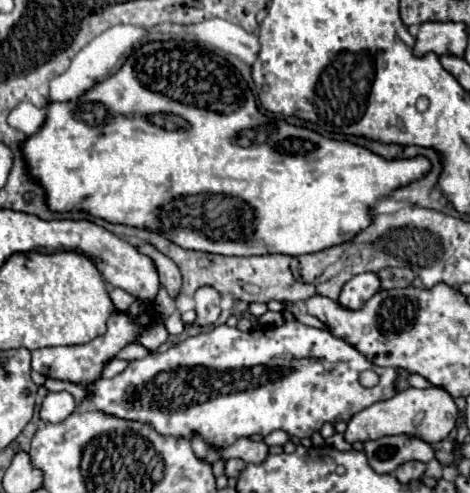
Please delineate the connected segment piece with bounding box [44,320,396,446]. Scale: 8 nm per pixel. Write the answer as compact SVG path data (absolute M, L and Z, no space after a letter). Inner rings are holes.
M290 320L284 326L260 326L260 330L252 332L240 332L238 328L230 326L216 326L210 332L170 346L166 352L148 354L142 360L128 362L126 370L110 380L98 380L92 386L84 386L46 378L44 386L50 392L70 392L76 400L76 408L80 408L84 402L92 402L94 408L104 414L144 422L160 436L190 440L194 434L200 434L206 444L216 442L216 446L230 446L242 436L268 436L274 430L284 430L290 436L306 438L314 430L320 430L324 422L348 422L352 414L368 408L378 400L390 398L394 394L394 378L396 368L374 366L356 348L332 336L328 330L310 328L302 322ZM368 368L380 376L380 382L374 388L364 388L358 382L360 372Z

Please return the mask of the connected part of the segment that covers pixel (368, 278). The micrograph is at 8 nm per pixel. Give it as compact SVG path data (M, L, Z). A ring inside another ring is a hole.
M372 272L358 274L350 282L346 282L346 286L342 288L338 304L348 310L358 310L378 292L378 288L380 288L380 280L376 274Z

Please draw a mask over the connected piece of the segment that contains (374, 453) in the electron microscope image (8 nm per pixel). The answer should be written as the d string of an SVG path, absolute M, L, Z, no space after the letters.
M384 436L380 440L368 440L364 442L364 452L378 474L392 474L398 466L410 460L430 462L434 458L432 446L414 436Z

